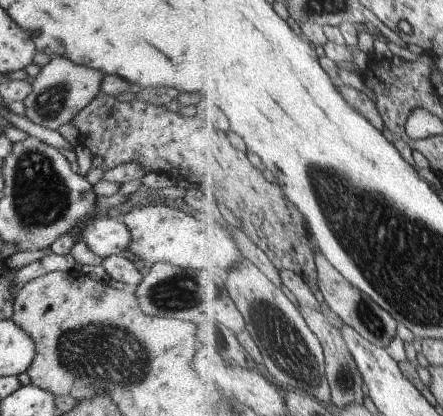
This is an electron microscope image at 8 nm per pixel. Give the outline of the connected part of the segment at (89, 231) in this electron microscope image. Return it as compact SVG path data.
M96 216L73 232L76 240L85 242L94 254L104 258L122 255L131 241L131 234L119 219Z

